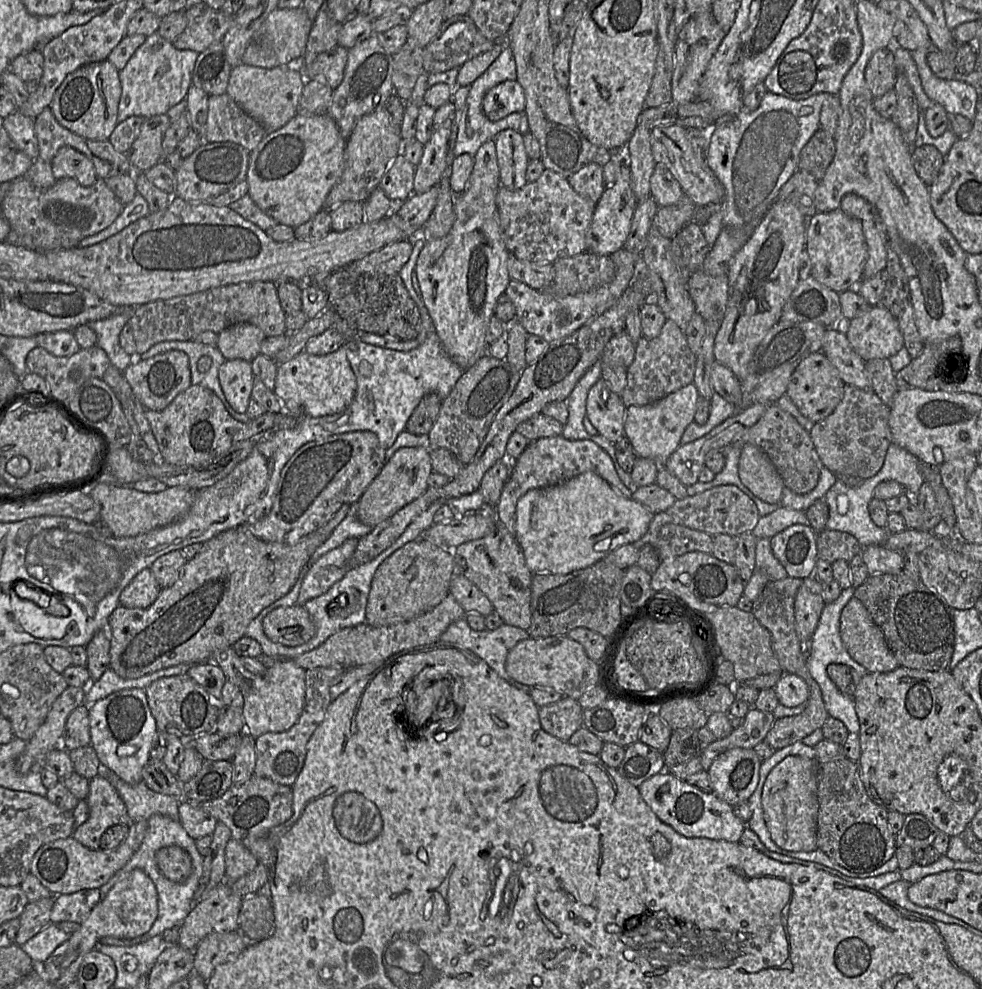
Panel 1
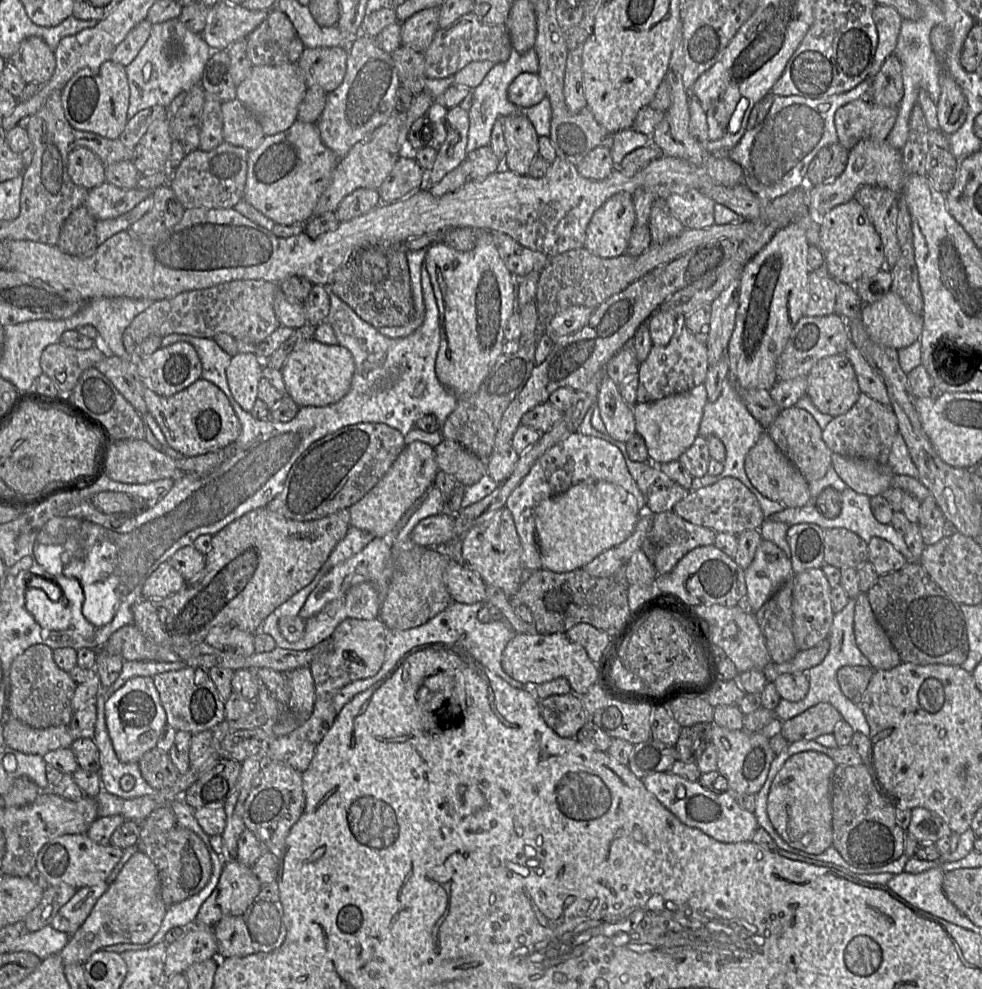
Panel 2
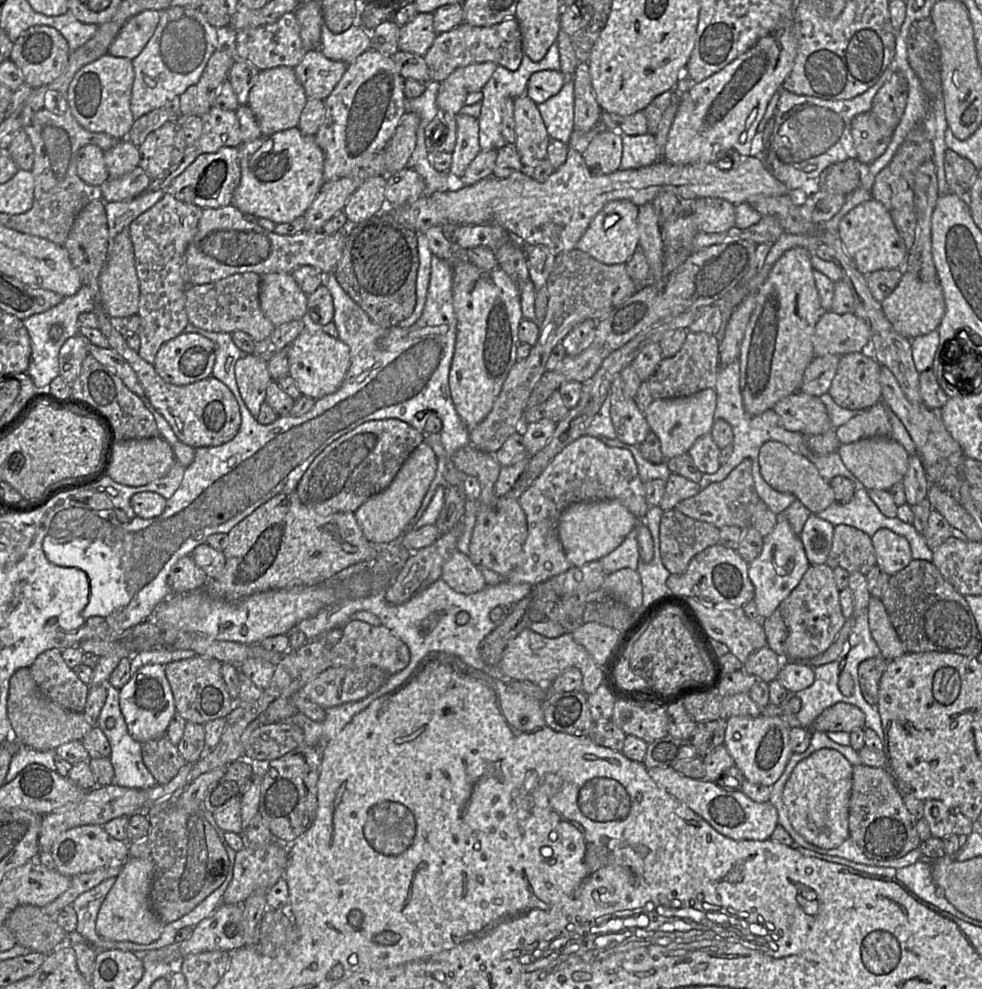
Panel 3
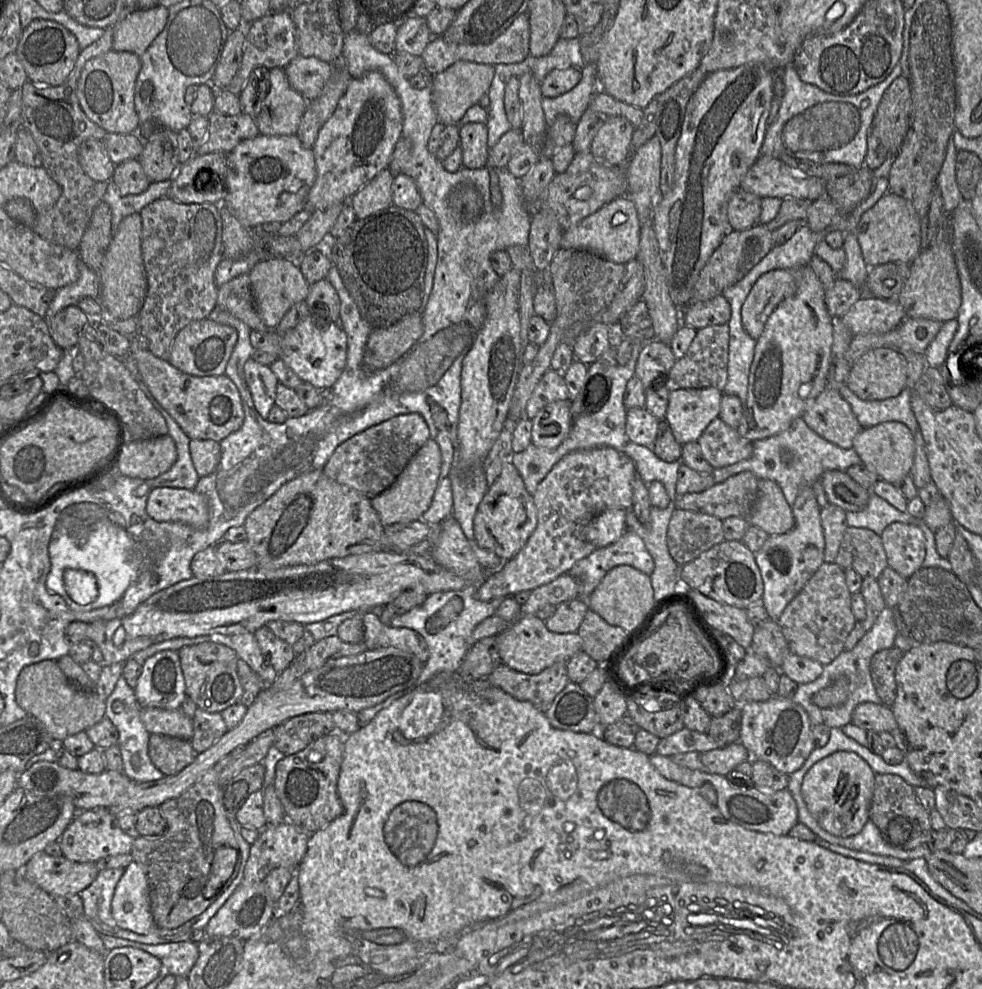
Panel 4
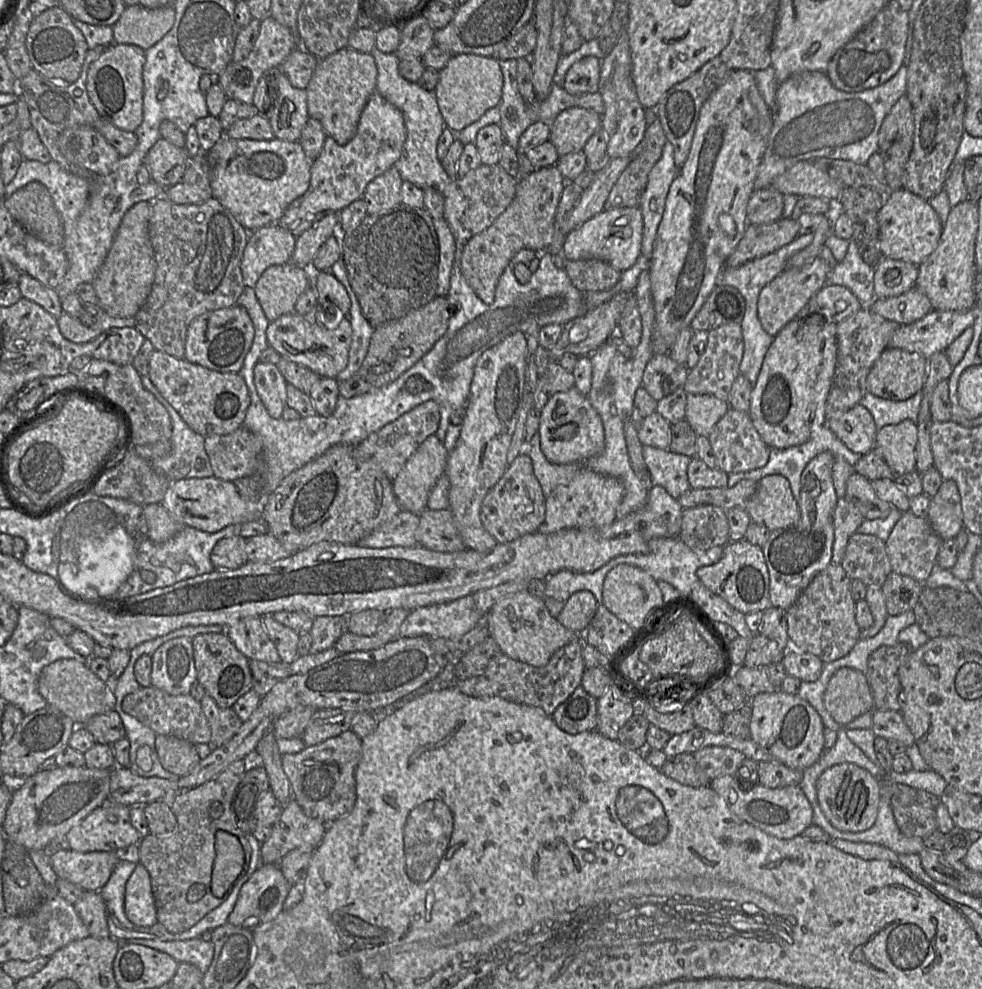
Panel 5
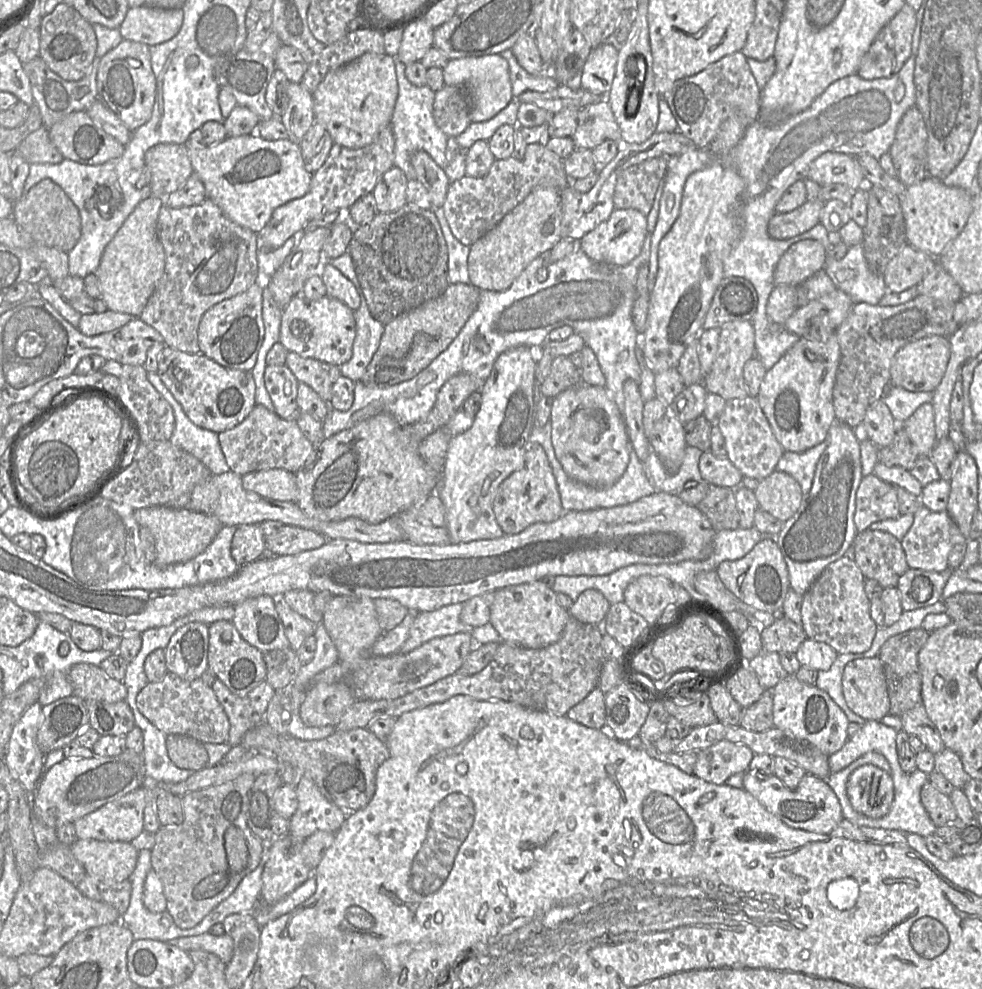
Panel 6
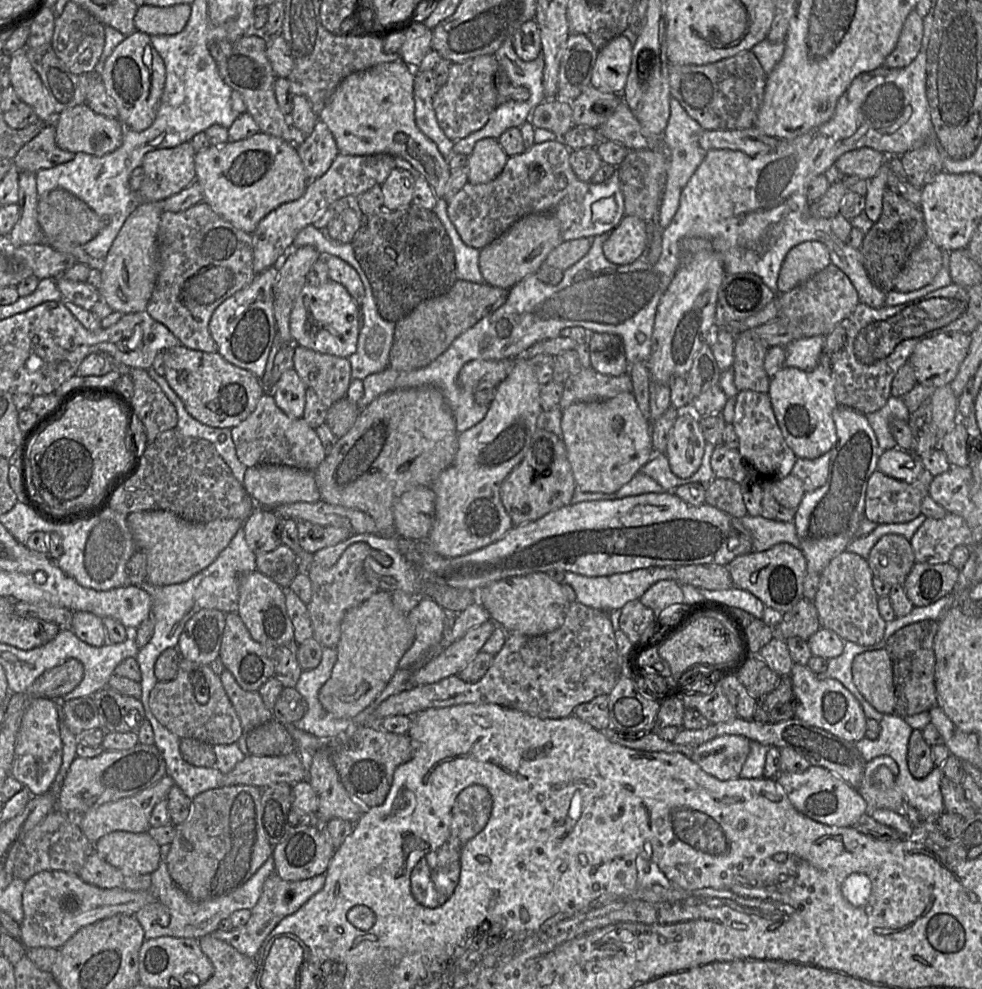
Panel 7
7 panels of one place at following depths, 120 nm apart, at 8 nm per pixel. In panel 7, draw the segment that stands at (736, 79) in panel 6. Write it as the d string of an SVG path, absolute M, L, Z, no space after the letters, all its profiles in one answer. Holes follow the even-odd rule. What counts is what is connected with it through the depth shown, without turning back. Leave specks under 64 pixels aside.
M751 51L707 65L670 65L669 86L671 97L676 99L687 114L705 131L745 130L755 126L764 97L767 75Z

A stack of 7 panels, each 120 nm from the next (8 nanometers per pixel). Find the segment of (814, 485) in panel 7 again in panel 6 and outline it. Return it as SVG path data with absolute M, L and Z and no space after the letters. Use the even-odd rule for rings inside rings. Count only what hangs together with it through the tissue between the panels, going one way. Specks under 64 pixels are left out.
M825 439L804 452L785 451L776 465L776 470L792 476L799 483L803 495L807 495L813 483L817 462L827 445L828 440Z

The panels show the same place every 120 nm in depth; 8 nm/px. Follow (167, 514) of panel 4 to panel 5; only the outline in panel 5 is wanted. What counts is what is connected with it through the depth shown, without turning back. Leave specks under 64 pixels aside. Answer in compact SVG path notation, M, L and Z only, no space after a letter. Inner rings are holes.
M211 476L171 482L160 504L183 526L215 533L231 524L240 525L248 521L261 520L262 503L263 501L244 499L233 481Z

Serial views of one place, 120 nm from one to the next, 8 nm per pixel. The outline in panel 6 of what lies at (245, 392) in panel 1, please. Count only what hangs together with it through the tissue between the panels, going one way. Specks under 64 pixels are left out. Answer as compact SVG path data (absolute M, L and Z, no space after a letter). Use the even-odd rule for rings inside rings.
M267 365L265 387L273 403L273 411L282 419L295 419L298 413L299 381L286 365Z

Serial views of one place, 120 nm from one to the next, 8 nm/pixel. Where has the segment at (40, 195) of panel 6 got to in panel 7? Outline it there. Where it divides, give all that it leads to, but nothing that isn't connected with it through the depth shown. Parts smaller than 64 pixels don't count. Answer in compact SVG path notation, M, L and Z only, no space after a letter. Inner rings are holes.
M56 188L42 195L38 200L38 223L44 234L45 243L71 243L83 246L103 229L108 218L95 213L85 202L69 191Z

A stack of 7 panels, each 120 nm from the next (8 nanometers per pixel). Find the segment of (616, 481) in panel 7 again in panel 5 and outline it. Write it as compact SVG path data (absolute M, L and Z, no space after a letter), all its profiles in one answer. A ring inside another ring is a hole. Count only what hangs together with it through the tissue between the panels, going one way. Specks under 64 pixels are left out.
M574 386L568 391L554 394L547 401L540 413L538 435L543 454L553 464L569 464L597 456L603 452L605 446L604 427L599 413L587 395L582 395Z

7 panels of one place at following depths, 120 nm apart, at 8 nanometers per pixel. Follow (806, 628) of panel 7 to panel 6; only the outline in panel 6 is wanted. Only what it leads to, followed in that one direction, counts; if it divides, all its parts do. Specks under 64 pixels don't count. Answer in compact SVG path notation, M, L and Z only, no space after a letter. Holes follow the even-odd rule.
M777 615L776 620L760 631L762 651L795 653L807 636L801 626L792 620Z

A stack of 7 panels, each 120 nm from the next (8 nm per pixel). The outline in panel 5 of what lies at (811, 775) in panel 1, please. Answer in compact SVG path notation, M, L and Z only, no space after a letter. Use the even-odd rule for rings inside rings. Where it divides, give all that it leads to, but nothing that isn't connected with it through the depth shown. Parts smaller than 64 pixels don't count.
M851 762L834 765L820 775L816 791L821 811L836 829L862 832L874 824L881 798L881 784L880 780L865 768Z

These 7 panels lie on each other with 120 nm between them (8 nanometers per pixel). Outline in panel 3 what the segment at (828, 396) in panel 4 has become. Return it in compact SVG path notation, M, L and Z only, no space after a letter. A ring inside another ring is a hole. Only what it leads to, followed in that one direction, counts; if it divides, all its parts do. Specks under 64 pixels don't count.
M796 392L779 400L772 409L780 419L780 425L788 431L805 436L819 435L833 429L826 406L820 397Z

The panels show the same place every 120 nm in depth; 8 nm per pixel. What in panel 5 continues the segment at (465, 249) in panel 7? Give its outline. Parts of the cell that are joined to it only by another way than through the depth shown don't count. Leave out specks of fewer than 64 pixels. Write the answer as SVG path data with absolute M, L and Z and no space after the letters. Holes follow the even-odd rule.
M444 218L433 219L438 236L440 257L437 276L437 296L446 296L450 287L450 277L455 258L457 241Z

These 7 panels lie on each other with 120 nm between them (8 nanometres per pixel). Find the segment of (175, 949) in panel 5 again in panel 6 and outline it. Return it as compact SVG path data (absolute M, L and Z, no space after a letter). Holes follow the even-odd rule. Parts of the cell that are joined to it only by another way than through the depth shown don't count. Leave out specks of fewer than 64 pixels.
M204 933L193 937L183 937L168 941L186 952L202 950L218 956L225 964L228 964L234 951L234 941L229 935L214 936Z

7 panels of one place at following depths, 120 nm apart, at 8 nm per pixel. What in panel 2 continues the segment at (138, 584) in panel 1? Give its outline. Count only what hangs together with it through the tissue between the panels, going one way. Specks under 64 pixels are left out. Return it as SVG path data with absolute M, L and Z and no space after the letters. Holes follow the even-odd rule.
M168 561L161 563L145 581L142 599L163 599L177 592L186 583L182 575Z

